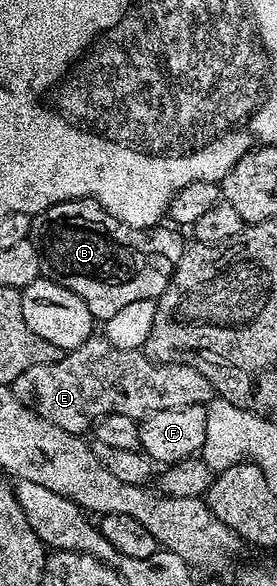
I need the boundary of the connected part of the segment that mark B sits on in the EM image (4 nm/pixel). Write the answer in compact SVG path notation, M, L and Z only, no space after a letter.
M78 197L70 201L60 201L43 213L35 214L30 240L40 250L40 277L56 281L62 287L74 291L74 295L78 295L78 299L82 299L82 303L90 307L92 318L103 323L118 315L122 307L139 301L156 301L166 291L178 259L182 259L186 241L176 234L179 232L175 228L164 228L135 229L110 215L92 198Z

